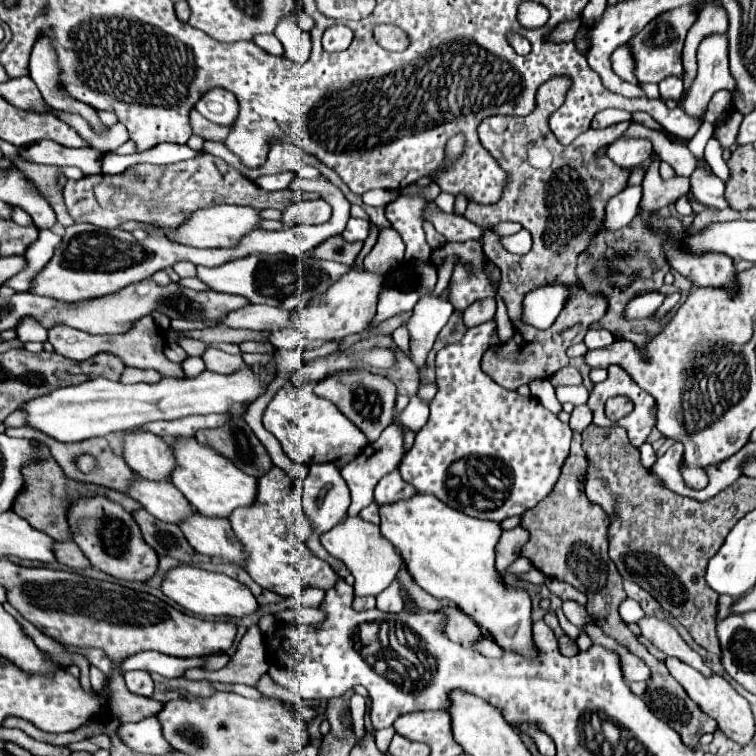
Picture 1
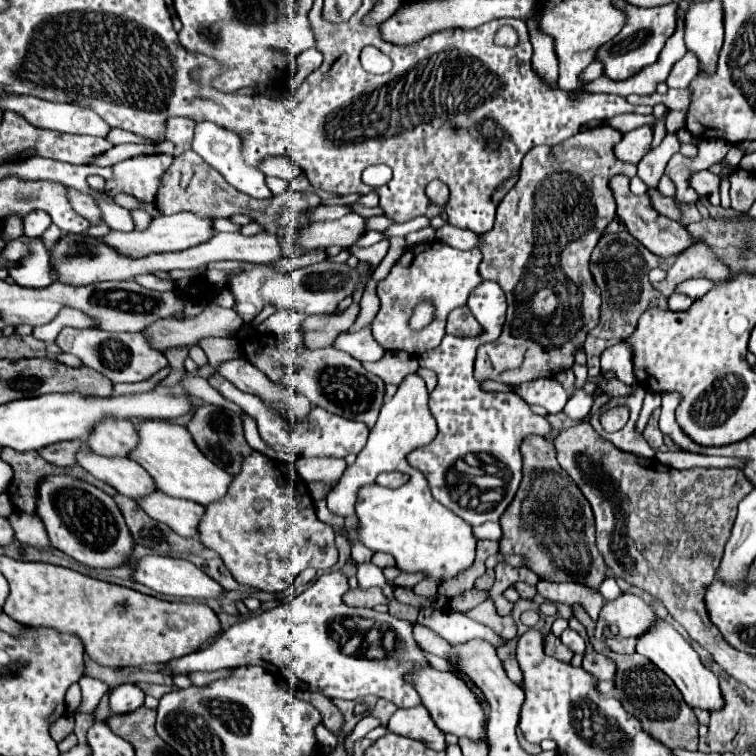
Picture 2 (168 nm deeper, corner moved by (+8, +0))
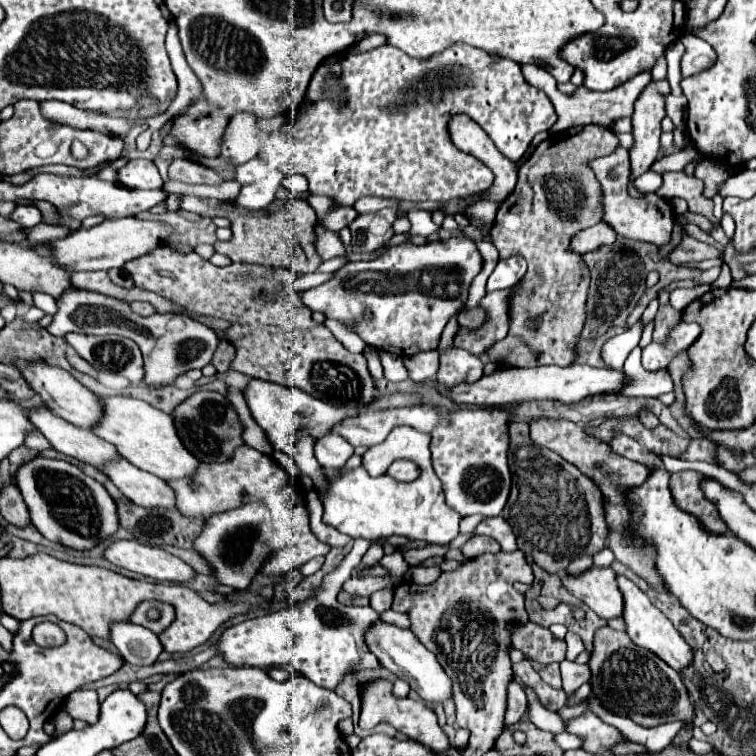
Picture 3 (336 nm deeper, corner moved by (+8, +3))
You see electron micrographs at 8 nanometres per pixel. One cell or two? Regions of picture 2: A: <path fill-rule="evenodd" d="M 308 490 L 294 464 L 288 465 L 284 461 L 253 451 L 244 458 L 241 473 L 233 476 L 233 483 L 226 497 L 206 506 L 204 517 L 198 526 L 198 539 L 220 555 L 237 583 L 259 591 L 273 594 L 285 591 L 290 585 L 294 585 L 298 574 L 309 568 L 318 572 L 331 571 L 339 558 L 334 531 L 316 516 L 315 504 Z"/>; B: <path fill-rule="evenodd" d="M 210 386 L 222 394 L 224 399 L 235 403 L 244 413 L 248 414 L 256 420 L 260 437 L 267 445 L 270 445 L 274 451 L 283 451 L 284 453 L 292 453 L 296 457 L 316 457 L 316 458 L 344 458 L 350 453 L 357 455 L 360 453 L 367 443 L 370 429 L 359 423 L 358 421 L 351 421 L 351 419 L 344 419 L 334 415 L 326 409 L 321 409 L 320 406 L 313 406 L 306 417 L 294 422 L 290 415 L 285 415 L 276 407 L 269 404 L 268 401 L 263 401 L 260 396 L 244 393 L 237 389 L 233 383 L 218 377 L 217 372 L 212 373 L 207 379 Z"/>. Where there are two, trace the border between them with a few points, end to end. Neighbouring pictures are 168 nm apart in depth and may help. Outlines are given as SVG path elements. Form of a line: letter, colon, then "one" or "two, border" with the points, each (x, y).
A: one
B: one

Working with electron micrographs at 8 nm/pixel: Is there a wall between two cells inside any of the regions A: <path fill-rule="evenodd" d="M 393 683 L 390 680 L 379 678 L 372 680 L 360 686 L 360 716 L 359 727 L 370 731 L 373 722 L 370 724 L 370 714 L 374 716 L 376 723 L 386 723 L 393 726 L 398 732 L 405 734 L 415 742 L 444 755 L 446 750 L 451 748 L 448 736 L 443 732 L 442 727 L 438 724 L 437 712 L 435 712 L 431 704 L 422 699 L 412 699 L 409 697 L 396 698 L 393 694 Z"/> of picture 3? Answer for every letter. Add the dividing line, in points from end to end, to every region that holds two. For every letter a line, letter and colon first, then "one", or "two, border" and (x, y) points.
A: one

